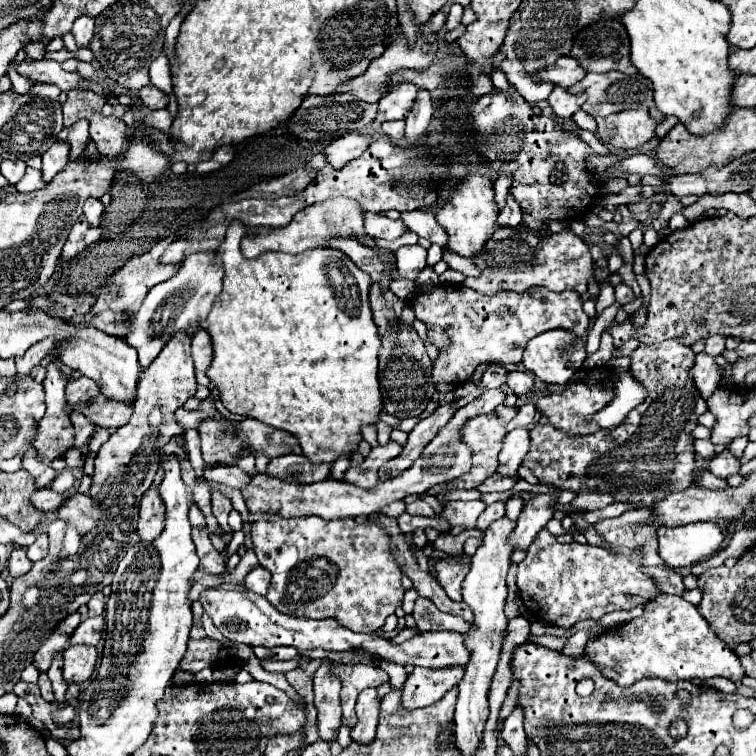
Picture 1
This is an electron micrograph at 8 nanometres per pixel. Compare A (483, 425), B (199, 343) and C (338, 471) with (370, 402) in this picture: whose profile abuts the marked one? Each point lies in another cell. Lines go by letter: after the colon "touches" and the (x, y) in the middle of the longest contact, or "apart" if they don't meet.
A: apart
B: touches (212, 348)
C: touches (339, 458)

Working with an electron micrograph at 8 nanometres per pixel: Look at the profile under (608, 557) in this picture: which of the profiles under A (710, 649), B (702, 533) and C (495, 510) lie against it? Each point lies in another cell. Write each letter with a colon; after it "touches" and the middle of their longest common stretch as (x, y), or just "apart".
A: touches (651, 599)
B: touches (657, 548)
C: apart

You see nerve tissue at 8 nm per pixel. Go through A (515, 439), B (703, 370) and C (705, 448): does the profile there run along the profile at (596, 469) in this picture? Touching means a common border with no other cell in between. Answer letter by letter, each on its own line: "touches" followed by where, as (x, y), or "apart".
A: touches (528, 447)
B: touches (693, 381)
C: touches (694, 450)

